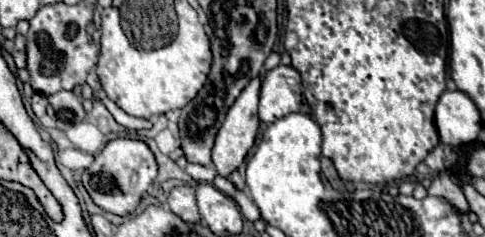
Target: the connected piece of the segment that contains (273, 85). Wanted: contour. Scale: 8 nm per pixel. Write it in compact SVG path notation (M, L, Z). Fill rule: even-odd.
M277 65L267 71L261 85L261 101L259 101L259 119L265 123L273 123L289 113L299 111L303 99L301 75L291 65Z

